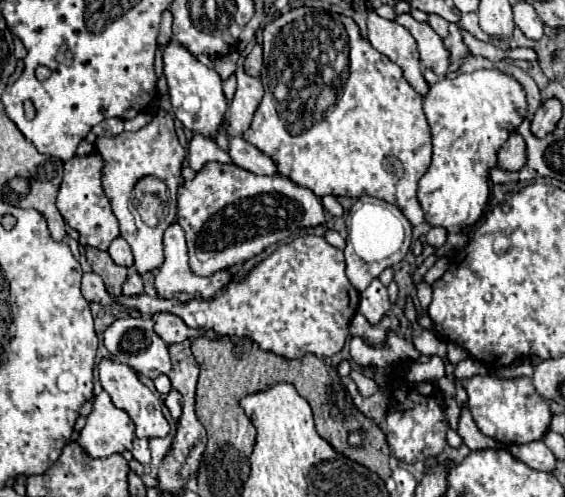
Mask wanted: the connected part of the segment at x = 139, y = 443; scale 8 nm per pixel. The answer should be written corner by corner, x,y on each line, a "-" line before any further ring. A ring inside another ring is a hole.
135,439
133,441
133,457
143,463
143,465
149,465
151,463
151,451
149,451
149,443
147,439

